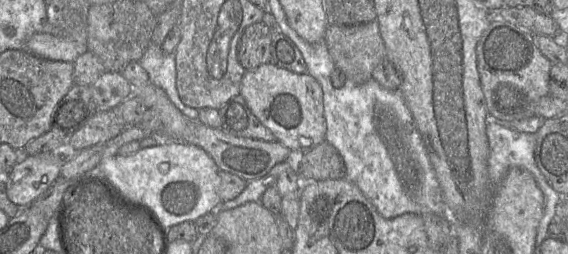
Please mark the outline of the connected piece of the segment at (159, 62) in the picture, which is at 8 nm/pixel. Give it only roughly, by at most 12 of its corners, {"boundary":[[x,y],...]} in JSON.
{"boundary":[[150,44],[138,61],[149,82],[162,88],[189,119],[199,111],[184,104],[176,86],[175,53]]}

